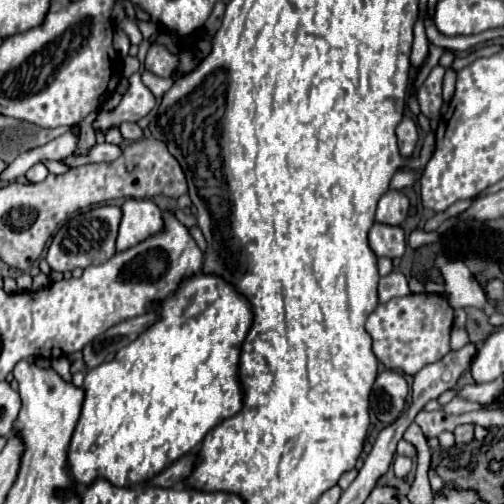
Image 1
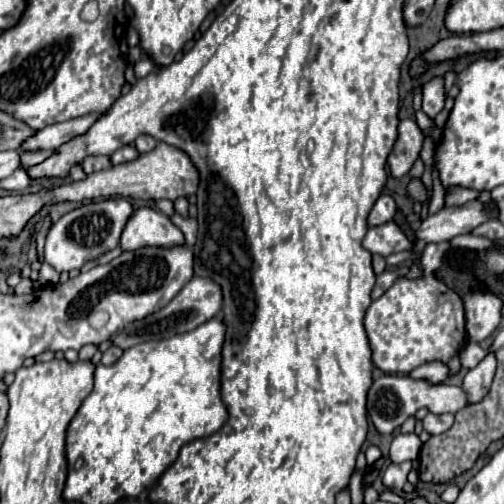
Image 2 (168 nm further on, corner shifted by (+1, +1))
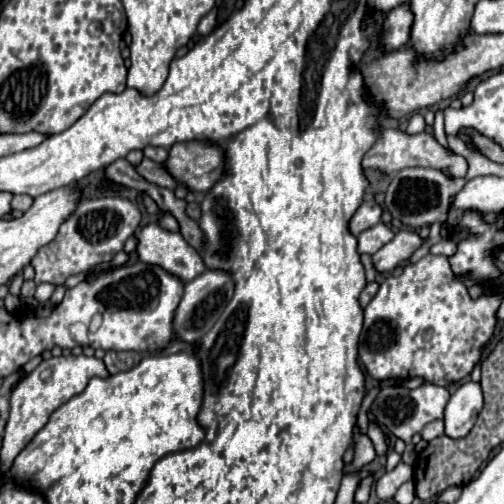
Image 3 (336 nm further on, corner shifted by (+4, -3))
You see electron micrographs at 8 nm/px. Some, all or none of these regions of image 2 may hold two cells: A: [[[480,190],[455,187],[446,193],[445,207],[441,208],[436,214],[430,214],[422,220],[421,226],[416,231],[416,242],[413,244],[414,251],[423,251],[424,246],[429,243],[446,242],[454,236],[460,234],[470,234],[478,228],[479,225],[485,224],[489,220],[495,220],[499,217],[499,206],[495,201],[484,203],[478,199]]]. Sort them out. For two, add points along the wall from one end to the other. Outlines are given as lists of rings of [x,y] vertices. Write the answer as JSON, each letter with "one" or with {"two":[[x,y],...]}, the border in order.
{"A":{"two":[[477,199],[470,199],[457,205],[445,205]]}}

